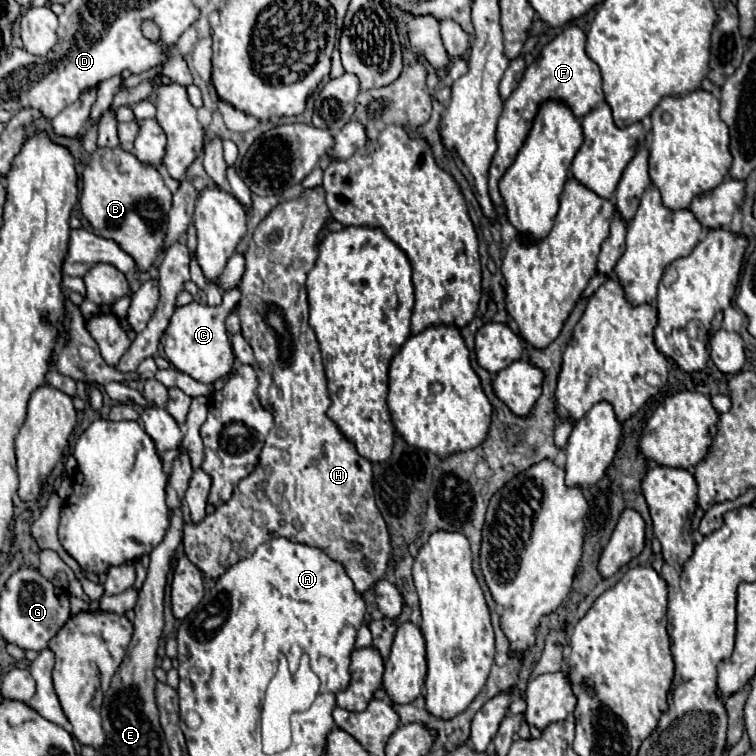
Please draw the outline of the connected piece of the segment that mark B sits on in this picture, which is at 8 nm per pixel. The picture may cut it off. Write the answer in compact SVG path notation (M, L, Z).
M96 148L84 168L82 184L80 210L94 230L132 256L140 272L156 268L162 260L168 212L172 208L172 194L158 170L142 166L134 154L122 148Z

